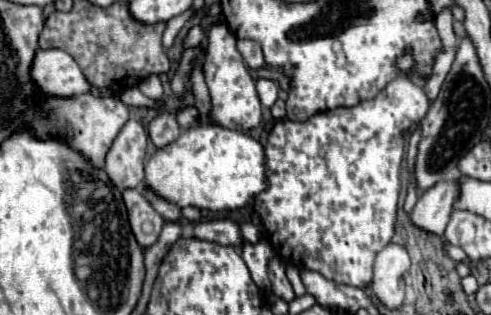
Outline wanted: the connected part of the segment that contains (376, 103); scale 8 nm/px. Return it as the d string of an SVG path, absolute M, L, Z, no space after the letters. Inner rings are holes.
M399 74L369 102L361 102L353 108L325 110L305 122L291 122L287 118L279 120L265 146L267 190L253 198L253 208L269 230L269 240L275 252L285 256L285 246L289 246L289 258L295 266L319 274L333 274L333 280L341 284L359 288L369 286L375 256L389 244L395 232L403 130L417 126L427 114L429 104L425 92L415 86L407 74Z

